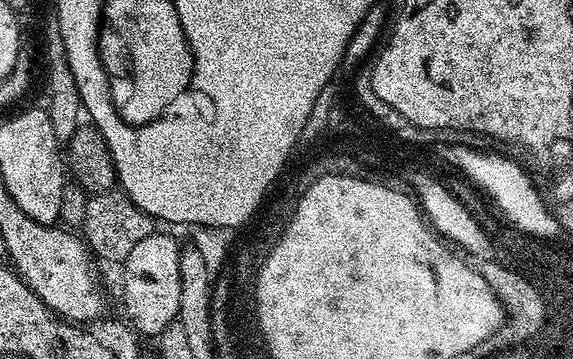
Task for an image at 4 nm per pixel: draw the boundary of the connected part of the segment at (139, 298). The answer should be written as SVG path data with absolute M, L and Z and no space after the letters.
M154 230L149 237L136 243L134 250L124 260L125 277L121 280L121 292L125 295L126 314L124 315L128 317L142 337L156 337L168 324L178 319L181 311L180 256L182 251L182 245L177 245L175 237L168 236L160 230Z

